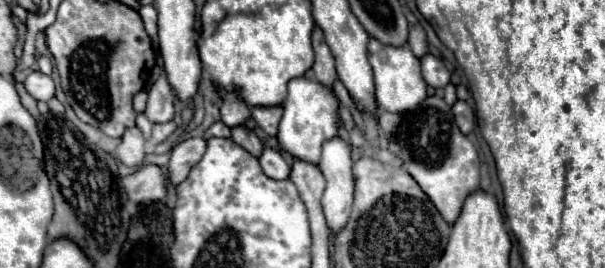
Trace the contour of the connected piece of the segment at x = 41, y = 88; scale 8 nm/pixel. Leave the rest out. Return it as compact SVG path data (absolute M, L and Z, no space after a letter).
M32 72L26 80L24 80L24 88L28 90L28 94L36 100L50 100L54 96L54 82L50 76L42 74L42 72Z

